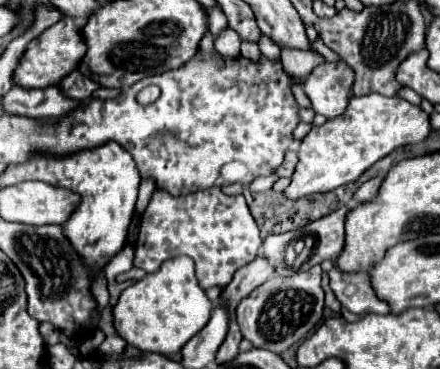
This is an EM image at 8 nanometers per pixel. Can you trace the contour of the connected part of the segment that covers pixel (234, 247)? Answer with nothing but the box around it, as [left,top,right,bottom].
[135,187,259,285]

